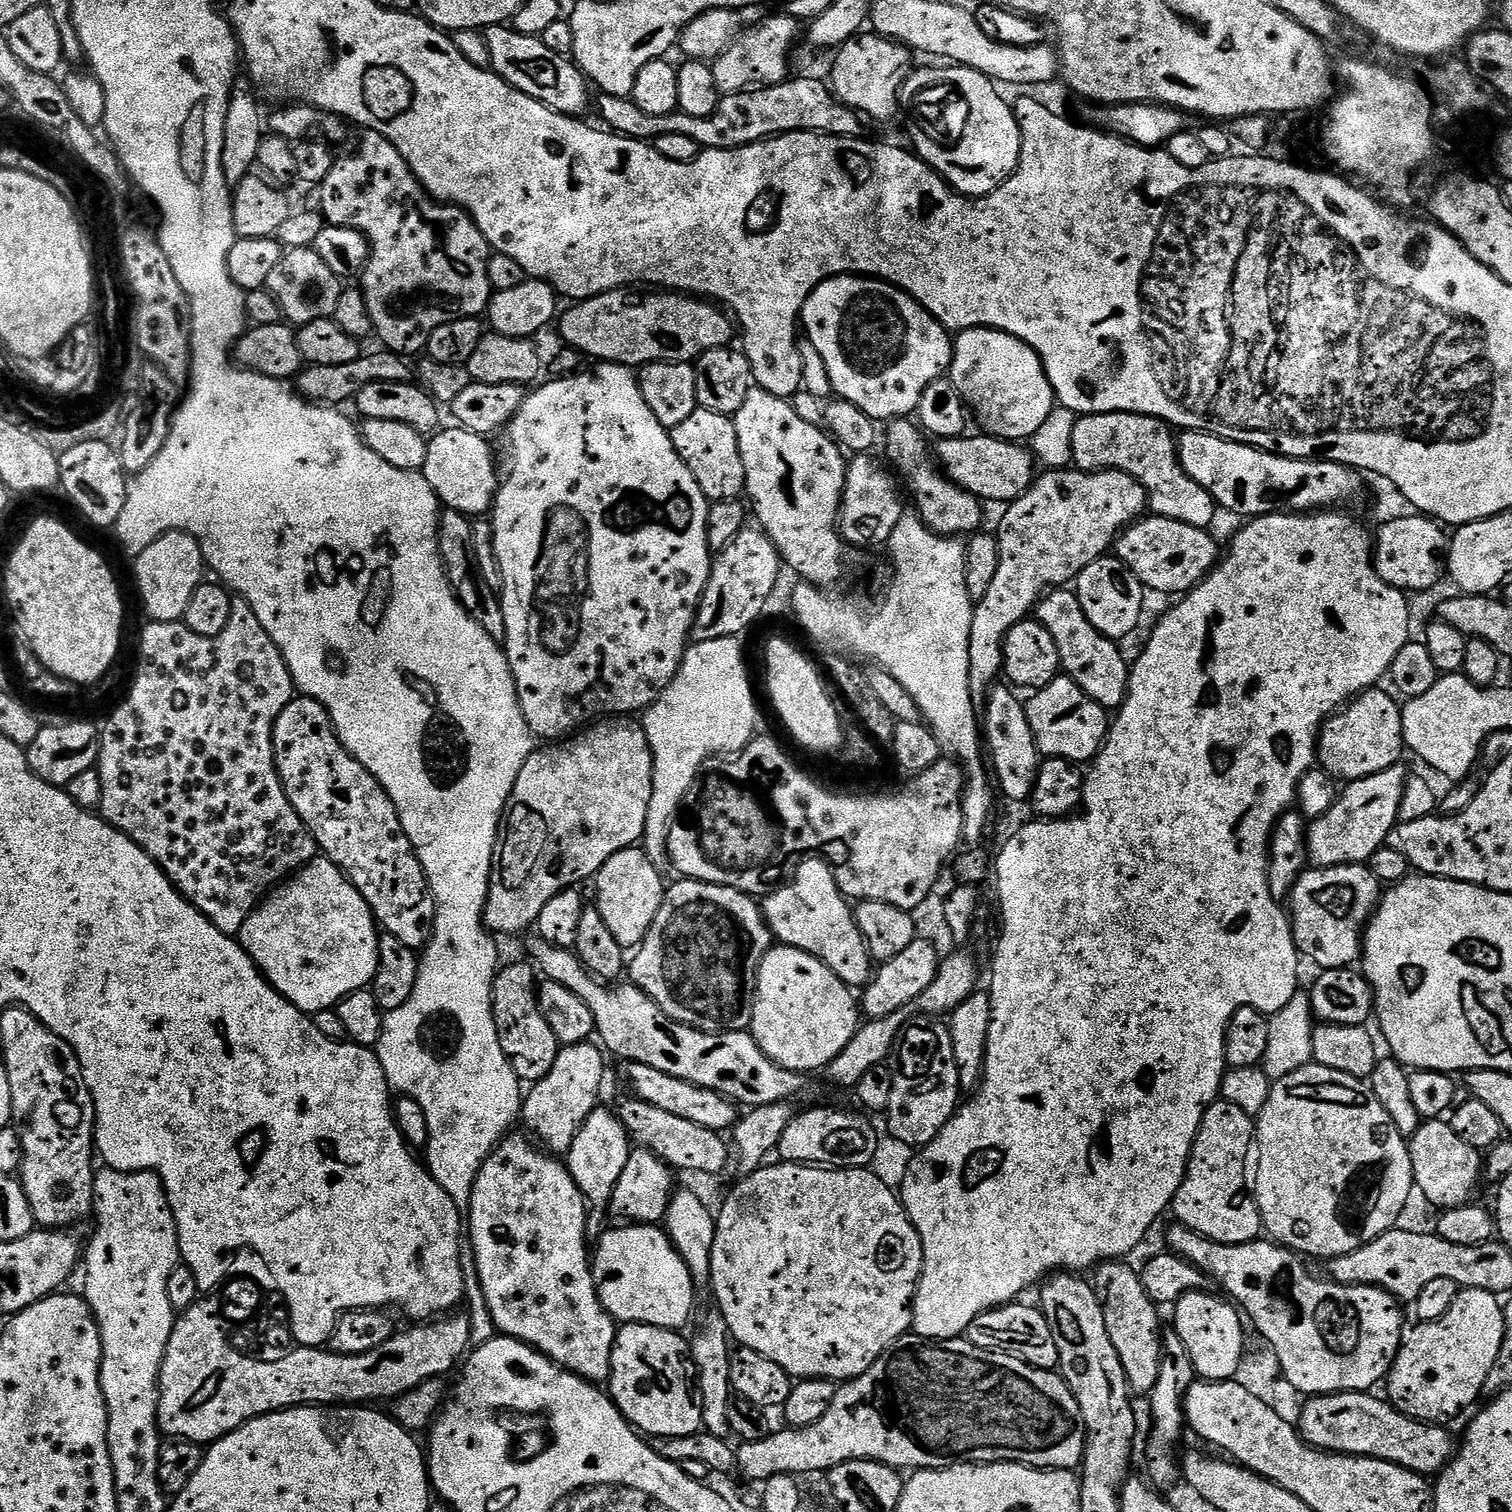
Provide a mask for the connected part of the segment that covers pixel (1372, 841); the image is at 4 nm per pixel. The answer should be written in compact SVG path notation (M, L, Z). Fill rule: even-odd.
M1398 763L1378 774L1370 774L1366 778L1343 785L1342 791L1330 806L1330 810L1326 810L1326 814L1322 814L1308 825L1308 859L1313 865L1333 868L1339 864L1362 864L1368 861L1379 848L1387 845L1390 830L1400 819L1398 806L1402 802L1402 790L1410 775L1410 769L1406 764Z

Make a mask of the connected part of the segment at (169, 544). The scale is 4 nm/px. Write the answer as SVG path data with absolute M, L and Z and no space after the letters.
M165 532L150 546L146 546L146 550L142 550L140 556L135 557L134 564L136 564L136 584L140 587L140 600L148 611L147 619L161 624L179 621L190 602L190 597L194 595L194 590L205 579L206 565L199 542L186 532Z

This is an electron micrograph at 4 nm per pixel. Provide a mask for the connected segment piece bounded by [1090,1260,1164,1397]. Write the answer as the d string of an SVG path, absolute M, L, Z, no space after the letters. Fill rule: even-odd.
M1110 1260L1101 1263L1094 1275L1096 1277L1091 1277L1090 1283L1102 1302L1106 1331L1110 1333L1110 1342L1114 1342L1114 1350L1118 1350L1118 1358L1122 1358L1122 1370L1126 1370L1128 1386L1137 1397L1147 1397L1158 1382L1158 1370L1164 1353L1161 1309L1152 1301L1150 1294L1146 1294L1139 1271L1133 1265Z

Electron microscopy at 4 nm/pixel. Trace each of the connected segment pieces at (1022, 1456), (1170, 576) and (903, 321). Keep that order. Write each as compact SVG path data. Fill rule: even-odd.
M915 1334L901 1336L899 1340L888 1347L883 1354L855 1380L841 1383L834 1394L834 1402L830 1402L830 1410L822 1414L818 1422L805 1428L781 1427L781 1432L773 1431L761 1440L750 1440L741 1443L736 1448L736 1467L739 1475L748 1480L763 1482L771 1476L781 1474L801 1474L800 1472L827 1473L847 1460L877 1460L897 1470L923 1470L925 1468L949 1468L951 1464L1027 1464L1030 1468L1043 1468L1045 1470L1076 1470L1084 1462L1084 1419L1082 1410L1078 1410L1078 1402L1070 1390L1068 1383L1059 1371L1046 1368L1035 1368L1010 1354L991 1352L985 1348L974 1346L967 1338L954 1340L927 1340Z
M1152 514L1147 518L1137 520L1135 524L1125 528L1116 537L1114 555L1116 559L1123 562L1139 578L1145 589L1152 591L1153 588L1156 592L1180 592L1176 594L1187 594L1208 577L1209 572L1216 567L1221 559L1222 548L1216 545L1216 540L1211 536L1212 534L1211 531L1203 528L1186 526L1186 522L1174 522L1170 518L1162 518Z
M859 274L832 276L829 280L823 280L812 291L810 298L804 304L802 328L803 324L803 335L814 346L814 350L818 350L818 354L822 354L822 362L826 362L826 374L830 374L833 393L839 399L853 403L858 410L864 411L875 422L881 422L881 420L884 420L883 422L891 422L901 418L911 417L920 407L920 399L926 390L926 386L930 386L930 382L941 379L952 367L952 346L954 340L948 329L943 328L913 296L908 295L902 289L896 287L895 284L890 284L886 280L869 278Z

